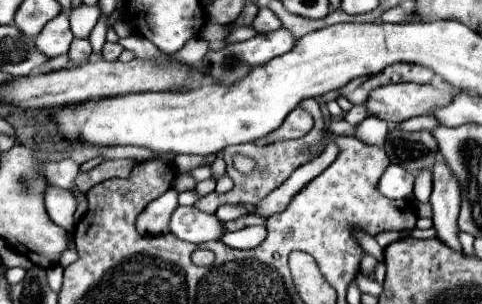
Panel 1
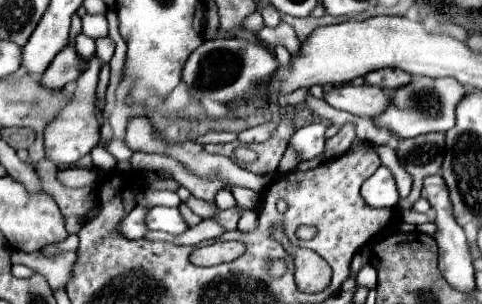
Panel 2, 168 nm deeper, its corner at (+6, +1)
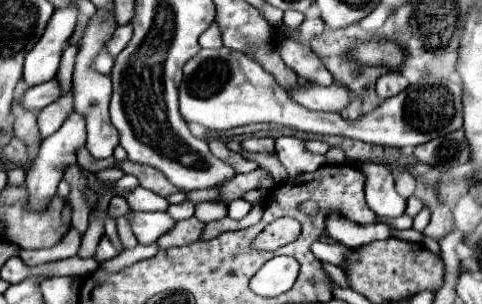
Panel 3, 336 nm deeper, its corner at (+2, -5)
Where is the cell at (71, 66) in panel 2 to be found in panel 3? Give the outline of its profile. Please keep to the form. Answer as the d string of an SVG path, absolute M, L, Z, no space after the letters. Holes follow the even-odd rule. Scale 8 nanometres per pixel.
M52 78L48 82L44 82L44 84L38 84L38 86L28 88L26 94L22 96L22 106L34 108L34 110L42 110L50 102L58 100L60 94L62 94L62 86L60 86L58 78Z

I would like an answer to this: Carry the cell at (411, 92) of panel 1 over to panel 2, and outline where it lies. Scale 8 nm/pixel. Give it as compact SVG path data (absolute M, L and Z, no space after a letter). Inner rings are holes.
M342 84L324 92L324 100L330 106L356 116L370 116L370 118L386 110L386 106L390 104L390 96L392 90L384 90L380 86L370 86L370 84L364 86Z

